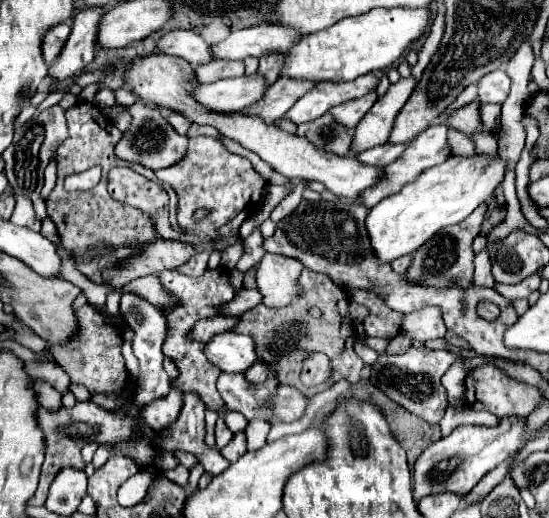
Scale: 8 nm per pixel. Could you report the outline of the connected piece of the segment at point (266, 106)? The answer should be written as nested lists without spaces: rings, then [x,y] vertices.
[[[279,78],[275,84],[269,86],[265,100],[261,104],[255,104],[249,110],[243,110],[245,114],[255,114],[265,118],[269,124],[273,124],[277,118],[281,118],[303,94],[307,94],[317,82],[313,80],[301,80],[301,78]]]

